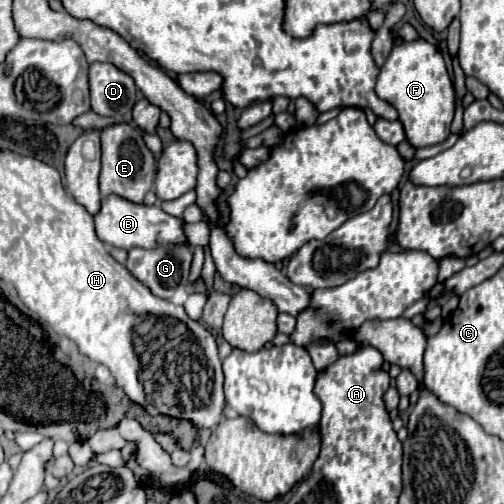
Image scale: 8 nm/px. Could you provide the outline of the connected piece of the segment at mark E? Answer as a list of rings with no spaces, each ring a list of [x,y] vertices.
[[[113,123],[103,127],[101,131],[101,177],[99,187],[101,195],[107,197],[111,193],[121,195],[133,203],[143,203],[145,193],[153,187],[155,177],[155,159],[147,149],[141,131],[129,123]]]

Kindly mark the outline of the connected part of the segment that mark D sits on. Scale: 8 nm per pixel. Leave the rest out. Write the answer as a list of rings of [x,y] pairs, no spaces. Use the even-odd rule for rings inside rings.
[[[93,63],[89,69],[91,109],[103,117],[125,121],[135,101],[137,87],[131,75],[113,63]]]

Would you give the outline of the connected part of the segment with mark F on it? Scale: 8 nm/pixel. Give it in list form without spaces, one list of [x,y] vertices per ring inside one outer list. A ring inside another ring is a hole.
[[[423,39],[411,43],[403,41],[401,45],[395,45],[385,65],[381,67],[375,91],[381,99],[391,103],[399,111],[399,121],[405,127],[405,137],[411,147],[431,147],[443,143],[451,135],[455,89],[447,71],[447,63],[435,45]]]

